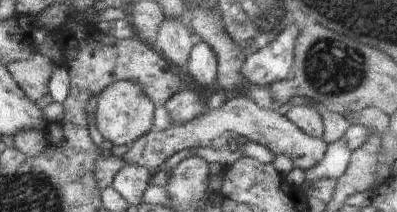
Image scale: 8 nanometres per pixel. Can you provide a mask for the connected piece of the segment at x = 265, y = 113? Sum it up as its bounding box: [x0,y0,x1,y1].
[121,94,326,172]

